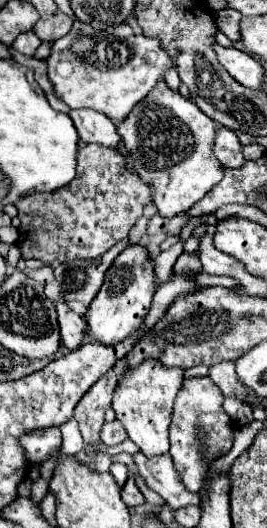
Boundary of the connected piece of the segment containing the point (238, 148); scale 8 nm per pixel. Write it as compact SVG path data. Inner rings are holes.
M220 127L218 133L216 133L214 155L218 157L218 161L224 167L230 167L230 169L242 167L242 163L246 161L244 153L242 153L242 143L238 141L236 133L230 131L230 129L226 129L226 127Z

